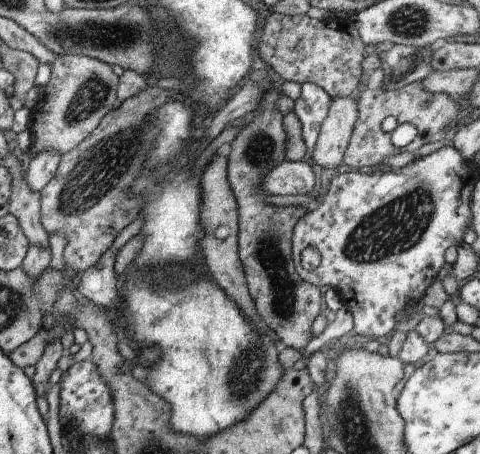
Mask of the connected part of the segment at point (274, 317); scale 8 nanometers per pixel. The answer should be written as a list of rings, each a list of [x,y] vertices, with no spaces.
[[[273,88],[265,90],[258,99],[258,106],[252,112],[249,112],[249,117],[243,116],[236,121],[235,126],[237,124],[239,130],[229,145],[229,155],[226,157],[226,178],[238,207],[238,232],[236,235],[238,258],[256,312],[262,323],[278,335],[283,346],[300,351],[313,338],[309,333],[309,328],[313,319],[319,314],[319,307],[321,307],[319,288],[303,281],[297,275],[290,255],[290,241],[288,239],[292,236],[292,227],[307,210],[305,207],[296,209],[295,206],[265,205],[261,199],[267,194],[260,190],[260,179],[279,160],[284,159],[286,135],[282,126],[282,115],[277,110],[277,101],[282,94],[282,92]]]

